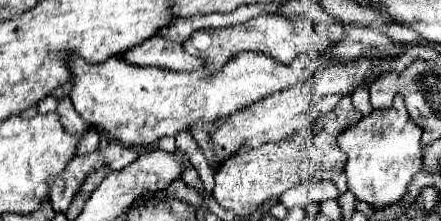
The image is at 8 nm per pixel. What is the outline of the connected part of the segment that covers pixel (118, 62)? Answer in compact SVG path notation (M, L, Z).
M249 51L235 55L221 71L215 73L207 67L199 67L193 73L181 73L159 67L129 65L123 57L115 55L99 65L91 65L79 55L69 53L65 57L65 65L71 71L73 81L69 97L75 111L87 123L101 127L111 139L125 145L149 145L165 135L189 129L197 119L229 117L231 113L257 103L265 95L303 83L311 79L315 69L323 67L327 59L327 53L305 53L289 65L283 65L271 55Z

